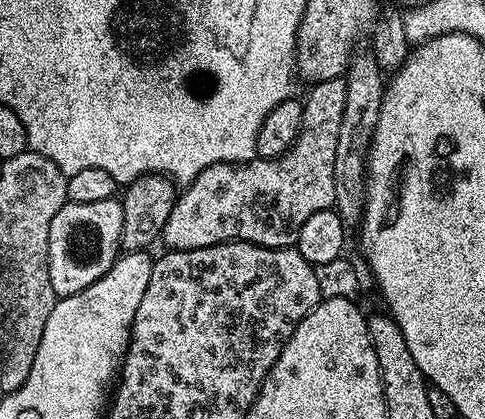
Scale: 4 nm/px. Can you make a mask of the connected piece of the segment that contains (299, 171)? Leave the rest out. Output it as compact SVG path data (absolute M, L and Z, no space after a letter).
M346 79L337 80L321 80L310 85L311 97L306 97L303 105L303 121L301 122L301 130L297 134L297 138L293 142L293 146L284 156L278 156L276 160L248 160L245 164L214 164L205 170L201 170L201 174L197 174L197 178L192 184L186 185L178 193L173 210L169 214L169 222L165 222L163 227L162 243L167 243L166 247L172 252L184 252L185 250L197 250L205 246L213 246L214 244L224 244L230 240L240 240L241 242L249 242L256 244L262 248L293 248L297 242L297 234L301 234L301 226L305 226L308 218L317 214L317 210L325 210L332 207L335 203L335 175L333 174L333 162L337 151L337 136L340 133L341 118L345 111L346 98Z

